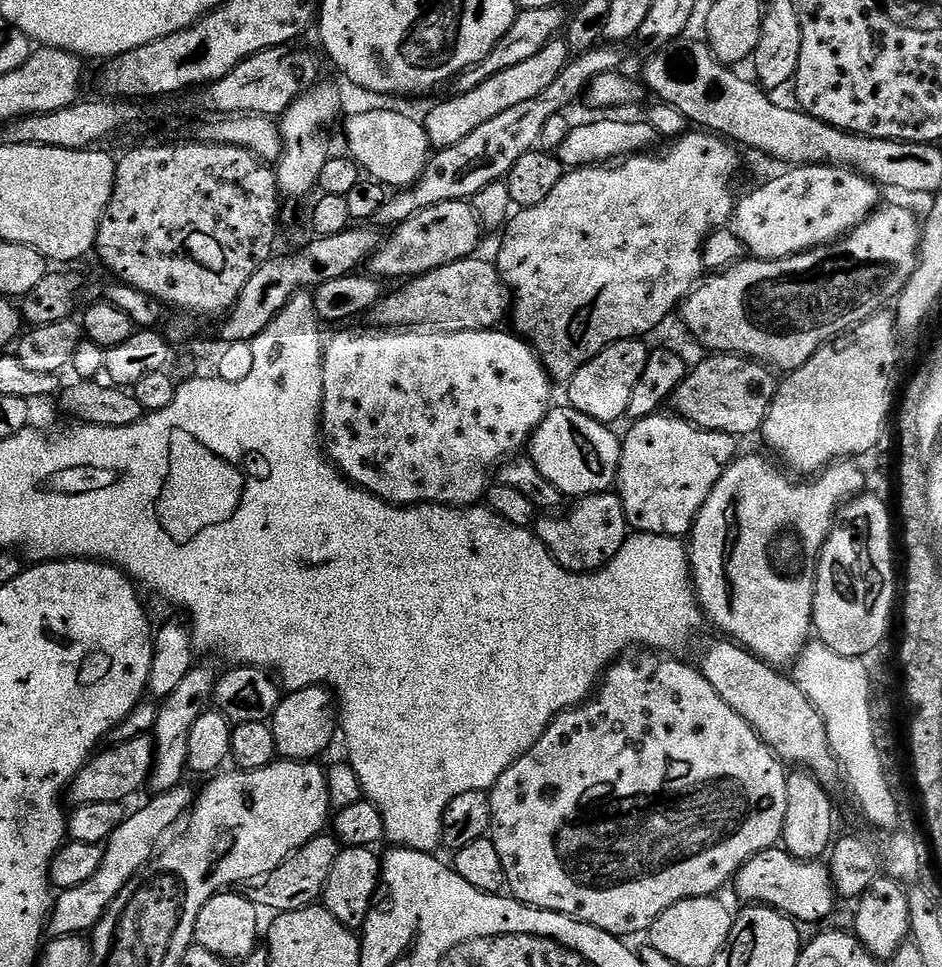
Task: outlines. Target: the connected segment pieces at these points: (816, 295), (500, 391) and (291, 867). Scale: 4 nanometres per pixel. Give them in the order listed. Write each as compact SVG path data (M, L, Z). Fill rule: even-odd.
M886 204L877 207L848 235L823 248L811 248L785 260L746 258L719 274L709 275L684 299L684 325L713 353L759 360L784 374L801 368L822 345L887 309L914 274L920 254L921 221L900 204Z
M375 330L376 332L336 332L332 337L327 337L324 345L324 361L322 362L322 432L326 437L326 455L357 488L365 488L366 491L374 493L378 498L382 498L388 504L398 504L401 506L411 506L414 504L447 504L454 508L465 506L476 506L485 499L490 487L488 471L495 469L504 463L505 460L523 453L527 449L529 440L532 439L534 430L546 418L546 414L553 407L552 387L554 381L549 376L544 364L540 361L540 355L532 348L532 345L523 336L515 331L493 330L491 332L437 332L435 330Z
M321 834L315 836L306 846L302 846L278 870L270 870L270 874L262 874L248 881L246 895L257 909L269 908L272 914L293 912L303 908L313 907L323 897L326 878L330 878L330 870L334 862L338 862L338 854L342 845L335 835Z

